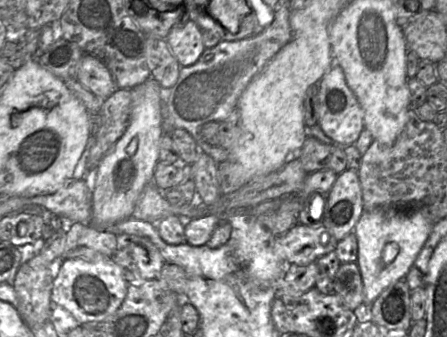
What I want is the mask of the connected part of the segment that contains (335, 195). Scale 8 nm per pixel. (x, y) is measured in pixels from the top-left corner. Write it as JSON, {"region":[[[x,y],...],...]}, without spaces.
{"region":[[[347,168],[326,194],[322,224],[340,241],[354,229],[364,211],[358,173]]]}

